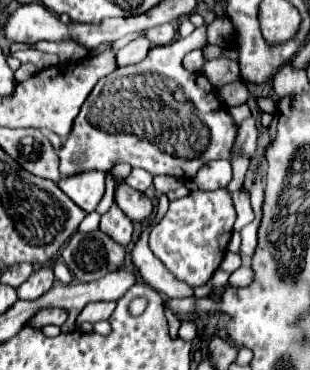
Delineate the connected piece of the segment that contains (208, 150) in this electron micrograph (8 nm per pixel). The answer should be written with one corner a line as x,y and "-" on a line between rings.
203,23
188,37
179,38
163,47
151,47
141,63
117,67
111,75
103,77
89,93
89,99
83,103
83,109
75,119
75,129
59,151
61,175
71,177
83,171
109,171
113,165
123,161
131,167
141,167
151,175
181,177
183,171
183,177
191,179
205,163
213,159
229,159
229,149
235,141
237,125
225,111
217,89
207,81
207,77
203,73
191,73
181,65
181,59
191,49
202,49
205,45
207,25

